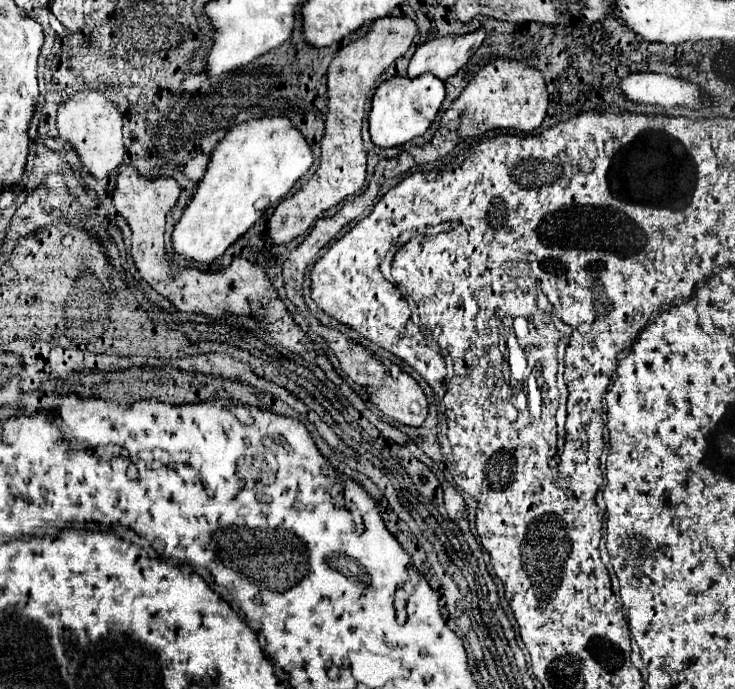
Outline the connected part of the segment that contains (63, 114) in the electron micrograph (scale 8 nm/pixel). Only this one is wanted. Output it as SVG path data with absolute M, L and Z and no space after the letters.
M76 92L68 102L58 108L60 138L76 148L82 166L96 178L102 178L104 174L108 174L108 170L118 168L120 160L124 158L120 118L122 116L118 108L100 92Z

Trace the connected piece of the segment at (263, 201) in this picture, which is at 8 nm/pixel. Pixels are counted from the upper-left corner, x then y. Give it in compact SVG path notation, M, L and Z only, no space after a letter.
M262 116L236 124L214 148L208 170L174 228L176 254L196 262L212 262L222 256L274 202L290 192L294 182L310 170L312 162L312 146L290 118Z

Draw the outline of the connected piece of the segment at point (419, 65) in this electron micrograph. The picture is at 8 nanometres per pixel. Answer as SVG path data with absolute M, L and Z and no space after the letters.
M478 28L462 36L440 36L428 40L426 44L416 48L408 66L408 76L416 78L430 72L436 78L446 80L470 60L470 56L480 48L484 38L486 30Z

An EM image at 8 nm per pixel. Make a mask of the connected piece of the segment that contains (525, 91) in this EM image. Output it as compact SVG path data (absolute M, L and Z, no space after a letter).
M496 58L494 62L480 68L480 72L468 82L468 86L462 90L462 94L452 102L452 106L446 110L444 120L440 122L438 132L428 144L412 146L412 150L404 150L400 156L380 160L374 170L374 180L382 184L384 180L406 174L416 164L428 164L434 162L446 154L452 152L452 148L464 140L482 136L488 130L520 130L520 132L532 132L536 130L542 120L546 118L548 110L548 90L546 82L540 74L540 70L526 66L520 60L504 60Z

